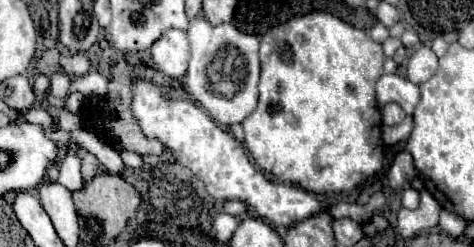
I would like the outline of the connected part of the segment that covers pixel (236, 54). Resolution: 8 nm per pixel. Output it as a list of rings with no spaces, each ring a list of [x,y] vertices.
[[[204,16],[190,20],[190,64],[186,72],[186,86],[192,98],[208,110],[208,114],[222,126],[232,126],[250,116],[258,106],[260,40],[254,34],[242,34],[234,24],[212,26]]]

